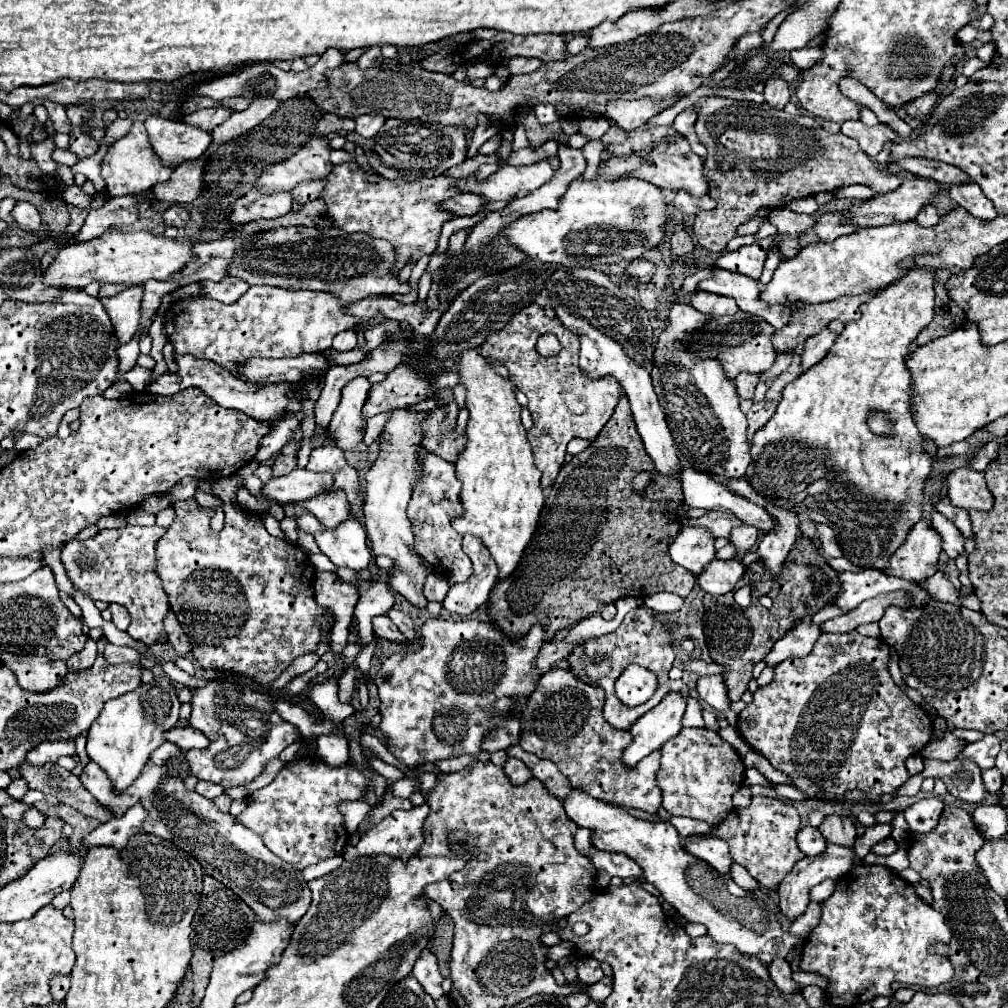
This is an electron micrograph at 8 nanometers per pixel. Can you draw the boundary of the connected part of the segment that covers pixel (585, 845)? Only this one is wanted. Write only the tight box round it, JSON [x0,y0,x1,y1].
[575,827,643,879]

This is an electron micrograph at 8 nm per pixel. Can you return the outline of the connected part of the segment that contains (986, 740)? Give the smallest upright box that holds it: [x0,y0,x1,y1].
[957,733,1001,769]

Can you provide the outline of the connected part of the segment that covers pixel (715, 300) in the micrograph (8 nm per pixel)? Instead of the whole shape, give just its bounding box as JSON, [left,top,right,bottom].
[689,291,739,317]

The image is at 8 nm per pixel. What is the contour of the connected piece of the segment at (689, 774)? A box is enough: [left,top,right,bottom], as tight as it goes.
[657,727,745,827]

